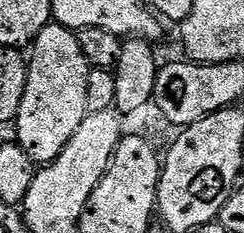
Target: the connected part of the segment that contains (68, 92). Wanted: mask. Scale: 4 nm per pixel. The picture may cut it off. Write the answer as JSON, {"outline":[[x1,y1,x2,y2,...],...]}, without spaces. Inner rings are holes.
{"outline":[[57,23,43,27,34,41,32,52,28,57,28,87,24,91,24,103,20,103,16,122,16,144,26,152,28,159,34,161,35,166,41,167,57,159,60,151,68,147,72,135,76,135,80,123,84,123,91,67,84,59,84,51,80,51,77,32]]}

